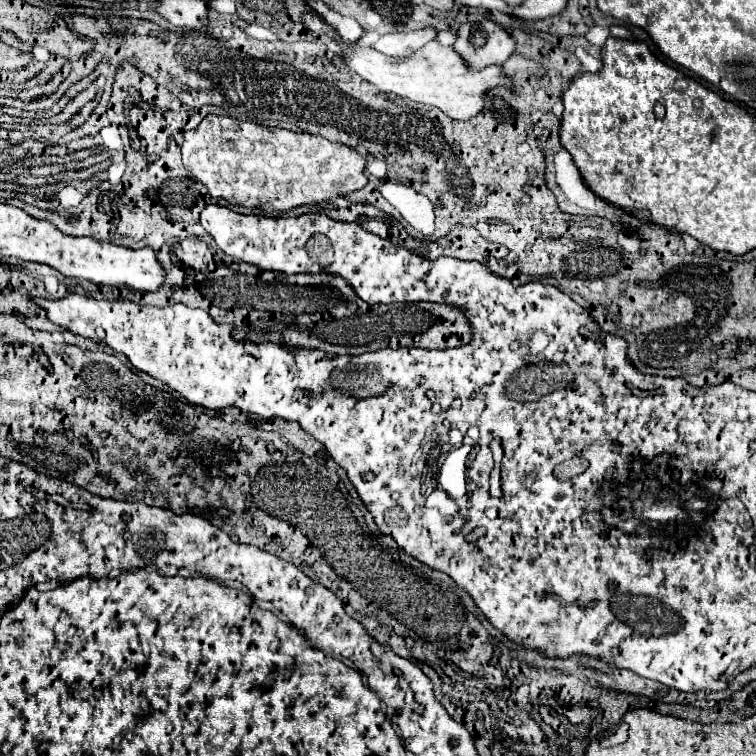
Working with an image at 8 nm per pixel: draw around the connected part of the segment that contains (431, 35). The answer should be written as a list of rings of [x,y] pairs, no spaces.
[[[432,27],[416,29],[410,33],[386,33],[374,43],[374,49],[388,57],[408,57],[432,39],[436,39],[436,29]]]

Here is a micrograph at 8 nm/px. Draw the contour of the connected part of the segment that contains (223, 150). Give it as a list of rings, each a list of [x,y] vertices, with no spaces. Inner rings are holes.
[[[208,115],[196,129],[184,133],[182,161],[184,167],[206,185],[210,197],[226,199],[248,209],[258,207],[262,211],[290,211],[300,205],[332,201],[338,195],[348,195],[368,183],[364,175],[366,157],[346,145],[338,145],[310,133],[292,133],[256,123],[238,123],[236,119],[222,115]]]

